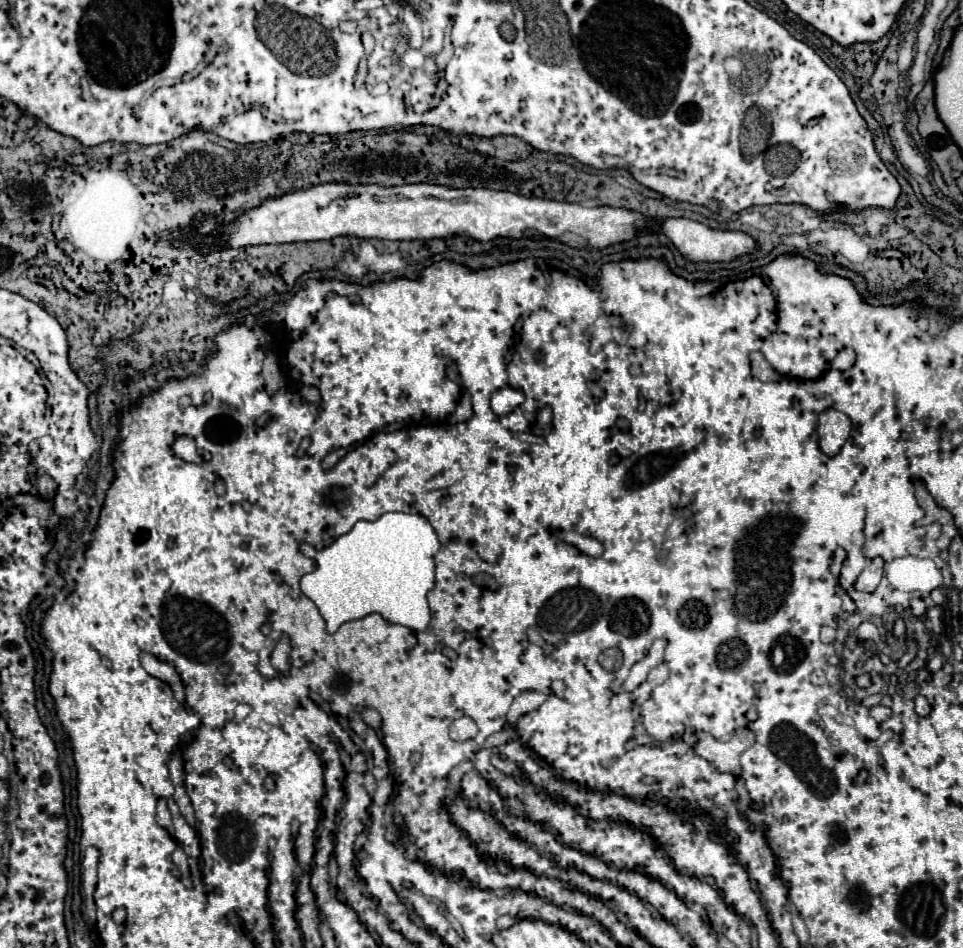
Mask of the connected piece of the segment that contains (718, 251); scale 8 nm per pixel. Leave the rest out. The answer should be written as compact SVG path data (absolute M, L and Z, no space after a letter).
M688 218L662 220L660 230L674 242L674 246L682 252L682 256L692 262L704 262L704 260L706 262L726 262L726 260L732 260L736 256L742 256L742 254L748 254L754 250L754 240L750 236L746 236L744 232L718 230L718 228L700 224L696 220L688 220Z

